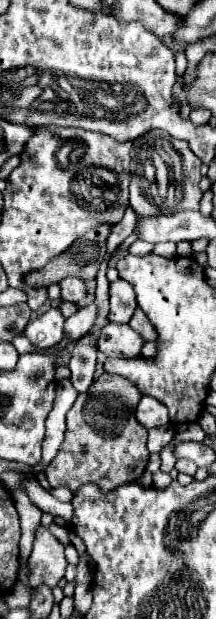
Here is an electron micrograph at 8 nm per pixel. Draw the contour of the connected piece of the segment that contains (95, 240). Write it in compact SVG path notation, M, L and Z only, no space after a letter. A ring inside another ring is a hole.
M100 225L80 237L66 253L54 257L54 261L48 261L46 267L32 271L24 277L24 283L28 287L48 287L52 283L60 283L68 275L82 277L84 281L90 281L96 277L100 263L106 257L106 239L110 233L110 225Z

